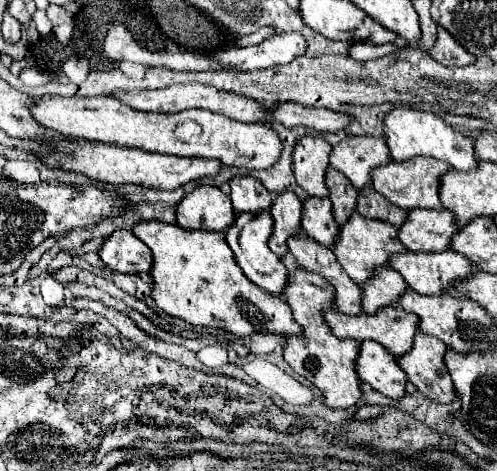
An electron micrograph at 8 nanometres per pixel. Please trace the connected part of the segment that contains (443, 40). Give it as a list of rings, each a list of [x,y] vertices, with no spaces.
[[[441,26],[437,28],[437,42],[429,50],[429,54],[443,66],[469,66],[475,62],[475,56],[469,54],[463,46],[459,46],[455,38]]]

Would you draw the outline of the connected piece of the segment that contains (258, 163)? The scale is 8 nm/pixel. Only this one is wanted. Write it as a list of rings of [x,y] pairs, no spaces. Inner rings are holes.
[[[43,96],[31,108],[35,120],[43,126],[69,136],[95,142],[141,148],[147,152],[217,158],[225,166],[243,166],[247,170],[269,170],[281,158],[281,140],[267,124],[235,122],[209,110],[185,110],[179,114],[147,114],[121,104],[117,98],[57,98]]]

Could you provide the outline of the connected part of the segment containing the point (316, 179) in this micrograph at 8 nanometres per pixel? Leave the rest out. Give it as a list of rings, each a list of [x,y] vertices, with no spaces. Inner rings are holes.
[[[305,136],[293,150],[293,172],[297,184],[313,198],[329,196],[329,188],[325,184],[329,152],[331,144],[327,144],[321,136]]]

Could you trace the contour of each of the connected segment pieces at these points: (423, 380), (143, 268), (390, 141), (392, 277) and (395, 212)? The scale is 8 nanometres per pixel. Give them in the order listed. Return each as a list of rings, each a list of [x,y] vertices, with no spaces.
[[[417,332],[413,350],[399,358],[399,366],[409,376],[409,382],[427,398],[439,404],[455,400],[455,388],[445,368],[445,344],[433,336]]]
[[[127,230],[113,232],[99,250],[99,256],[107,268],[121,274],[149,274],[153,262],[149,248],[145,248],[145,244],[141,244],[141,240],[137,240],[137,236]]]
[[[395,108],[385,118],[385,134],[387,134],[387,146],[391,150],[393,160],[409,160],[413,156],[431,156],[431,158],[451,164],[455,170],[461,170],[461,172],[469,172],[471,168],[477,168],[479,160],[473,152],[475,140],[471,136],[461,134],[453,126],[445,124],[433,112]]]
[[[379,268],[377,274],[363,286],[363,310],[379,312],[381,308],[395,306],[397,300],[409,292],[409,284],[393,268]]]
[[[365,186],[363,190],[359,190],[357,212],[361,216],[377,218],[377,220],[389,222],[393,226],[403,224],[405,222],[405,216],[407,216],[405,210],[401,210],[399,206],[391,204],[389,200],[385,200],[385,196],[381,196],[373,186]]]

